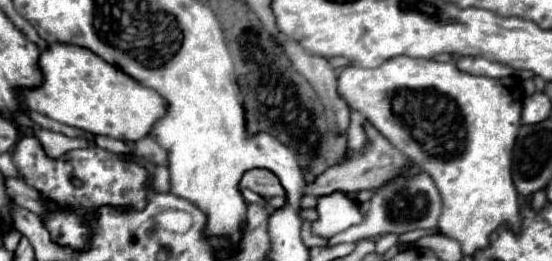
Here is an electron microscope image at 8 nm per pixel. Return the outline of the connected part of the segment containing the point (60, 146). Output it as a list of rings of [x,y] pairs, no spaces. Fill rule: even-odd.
[[[33,125],[33,133],[39,137],[39,141],[43,143],[45,147],[45,153],[53,159],[61,157],[63,153],[67,153],[71,147],[93,147],[95,143],[91,139],[87,139],[85,135],[81,137],[67,137],[67,135],[61,135],[61,133],[55,133],[55,131],[49,131],[49,129],[43,129],[39,125]]]

